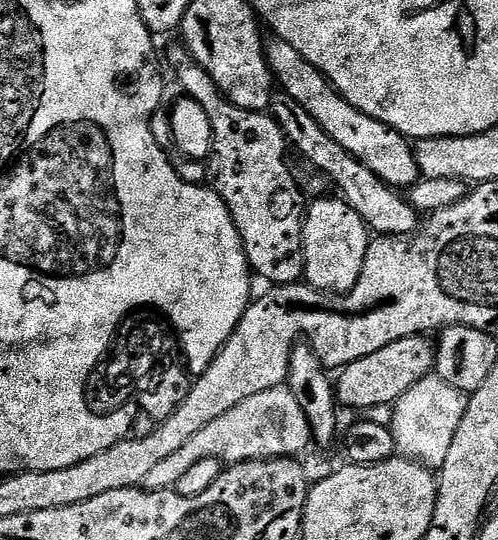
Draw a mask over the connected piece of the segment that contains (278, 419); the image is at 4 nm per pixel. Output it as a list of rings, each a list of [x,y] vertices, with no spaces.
[[[288,385],[276,386],[259,396],[247,396],[243,404],[235,404],[231,412],[223,412],[219,420],[211,420],[207,428],[199,428],[183,448],[178,448],[167,460],[162,460],[143,484],[146,490],[168,490],[199,460],[217,458],[223,464],[253,462],[256,458],[297,458],[311,446],[313,433],[299,408],[299,400],[290,392]]]

